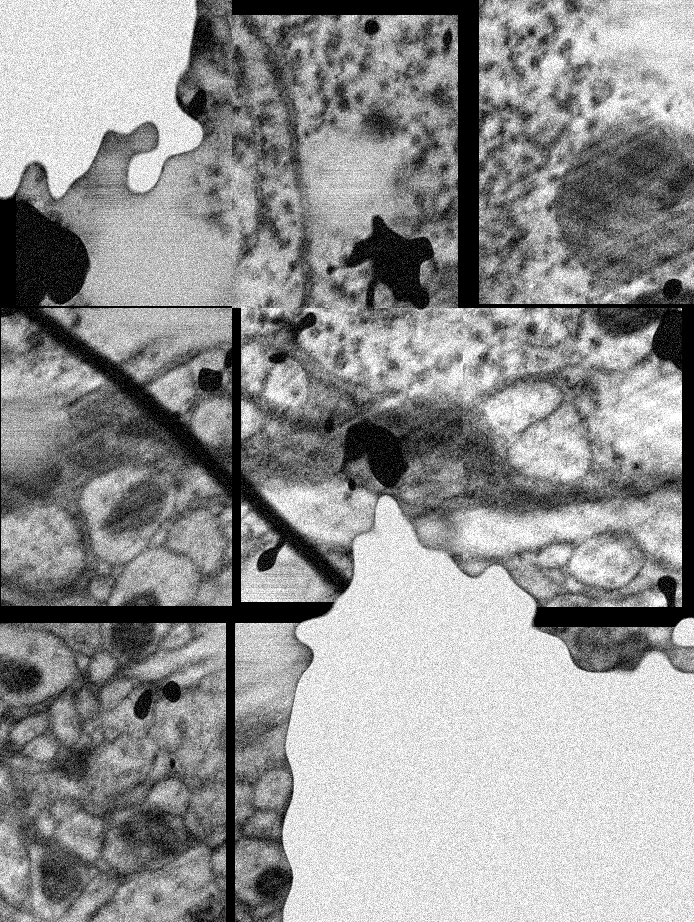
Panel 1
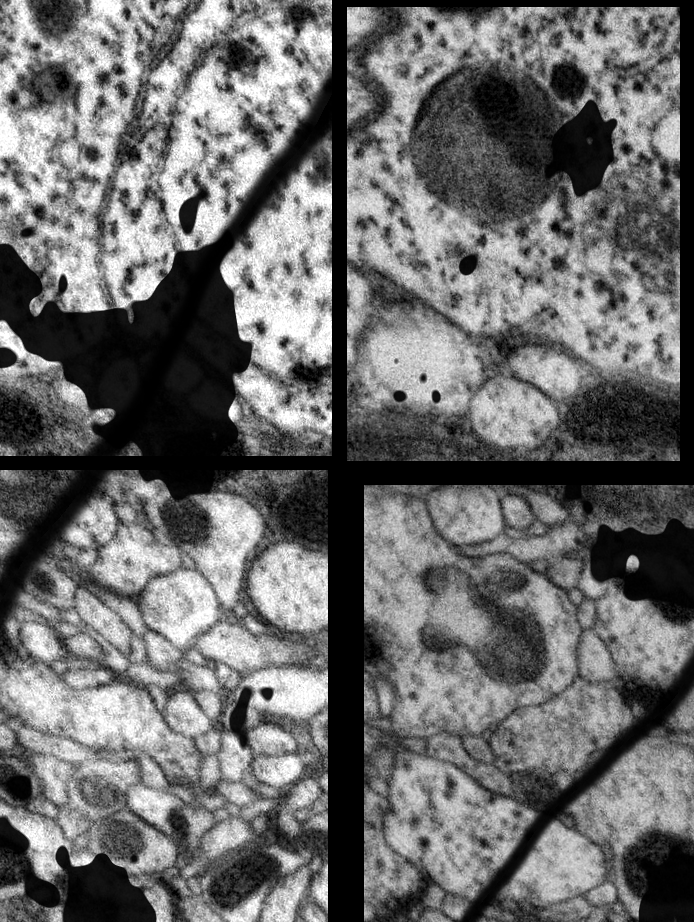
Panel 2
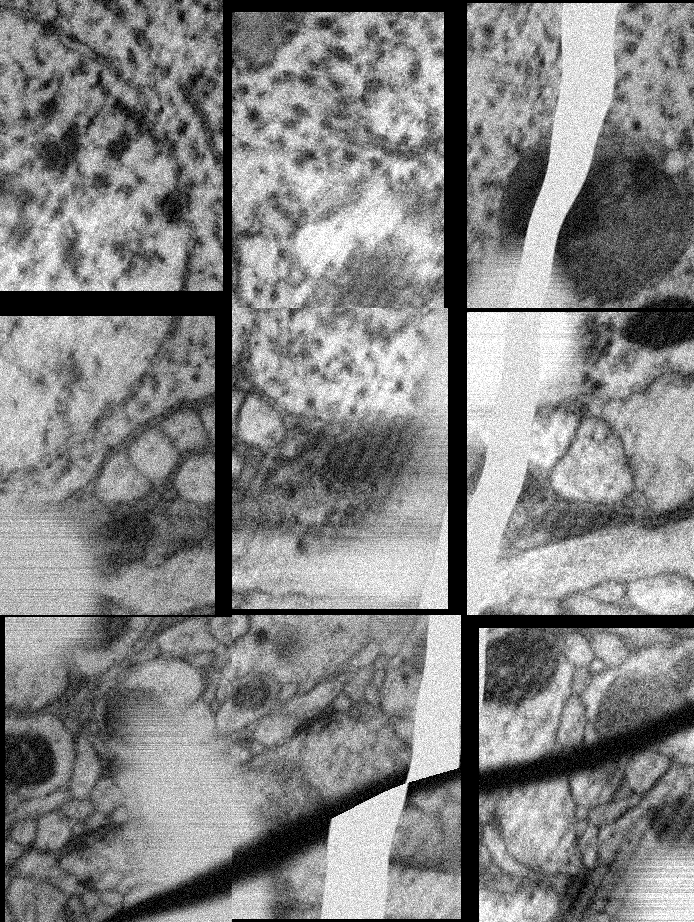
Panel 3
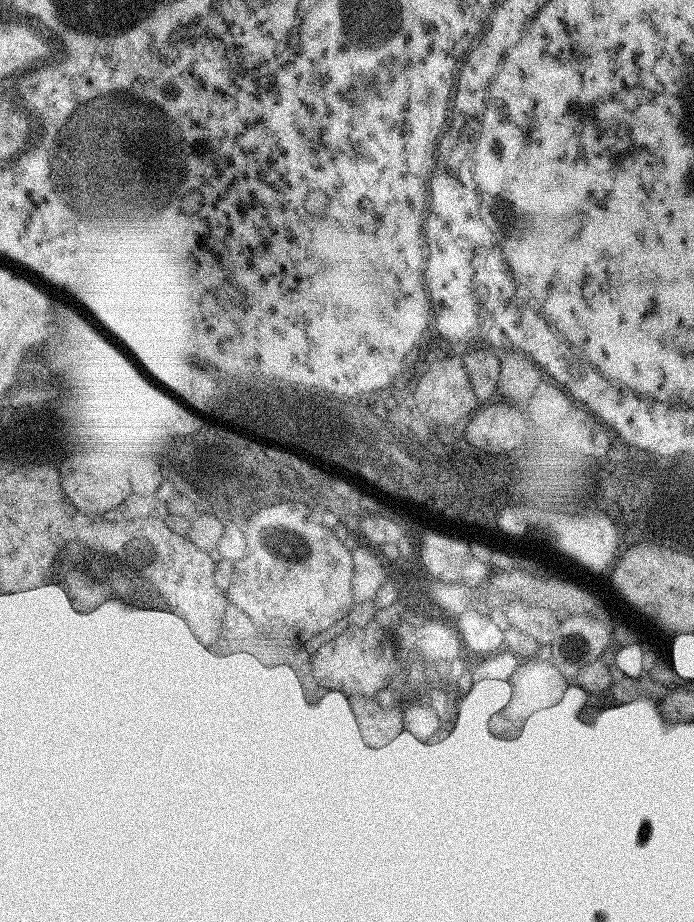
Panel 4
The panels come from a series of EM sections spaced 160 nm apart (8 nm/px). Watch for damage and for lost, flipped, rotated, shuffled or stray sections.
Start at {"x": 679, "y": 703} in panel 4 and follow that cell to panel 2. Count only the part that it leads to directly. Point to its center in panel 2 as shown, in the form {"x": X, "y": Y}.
{"x": 281, "y": 771}

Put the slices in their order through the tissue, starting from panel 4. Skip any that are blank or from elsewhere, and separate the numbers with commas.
4, 2, 1, 3

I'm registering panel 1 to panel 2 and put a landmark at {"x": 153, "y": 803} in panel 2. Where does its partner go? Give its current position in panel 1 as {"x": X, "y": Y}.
{"x": 144, "y": 803}

